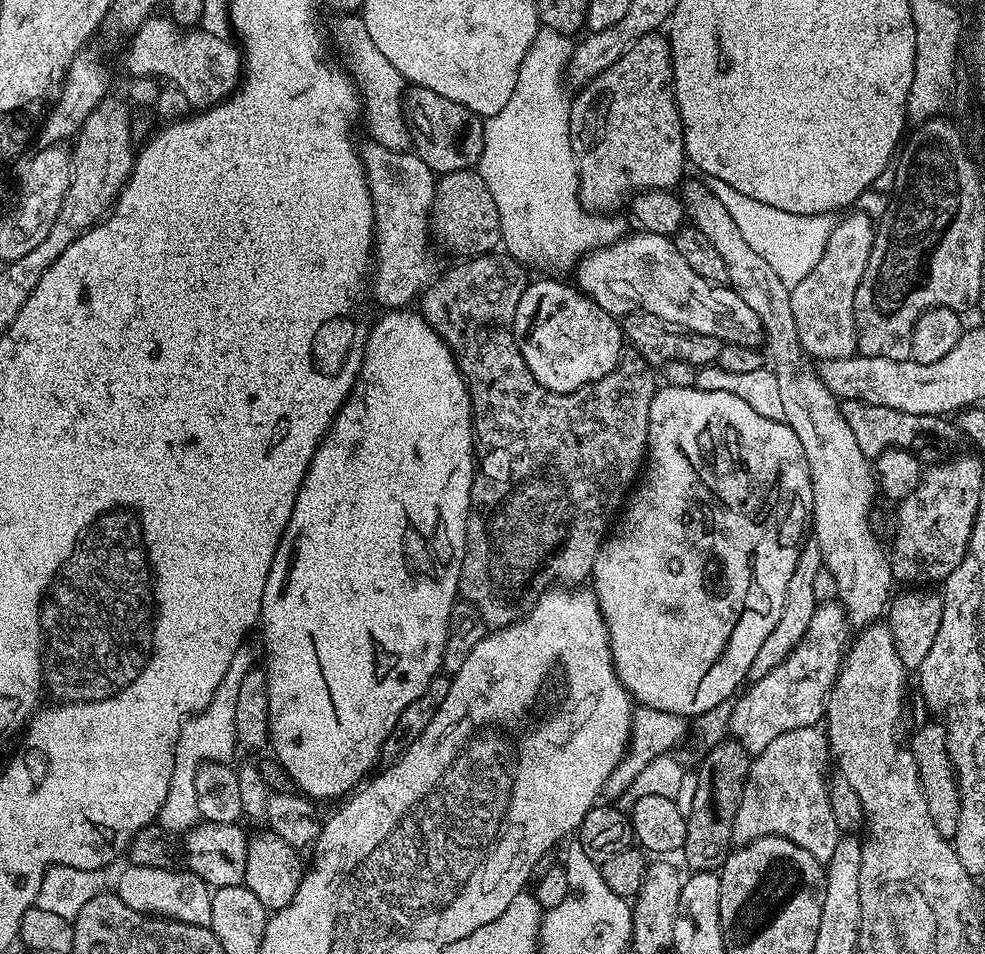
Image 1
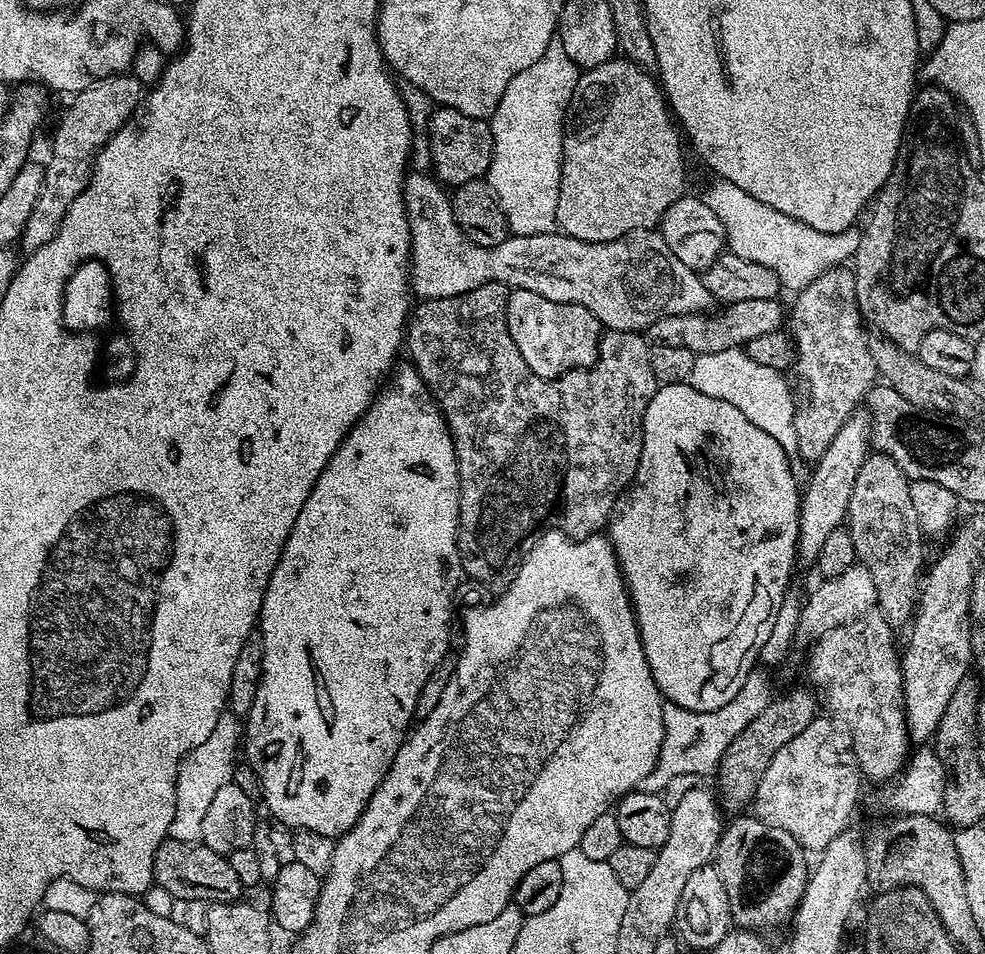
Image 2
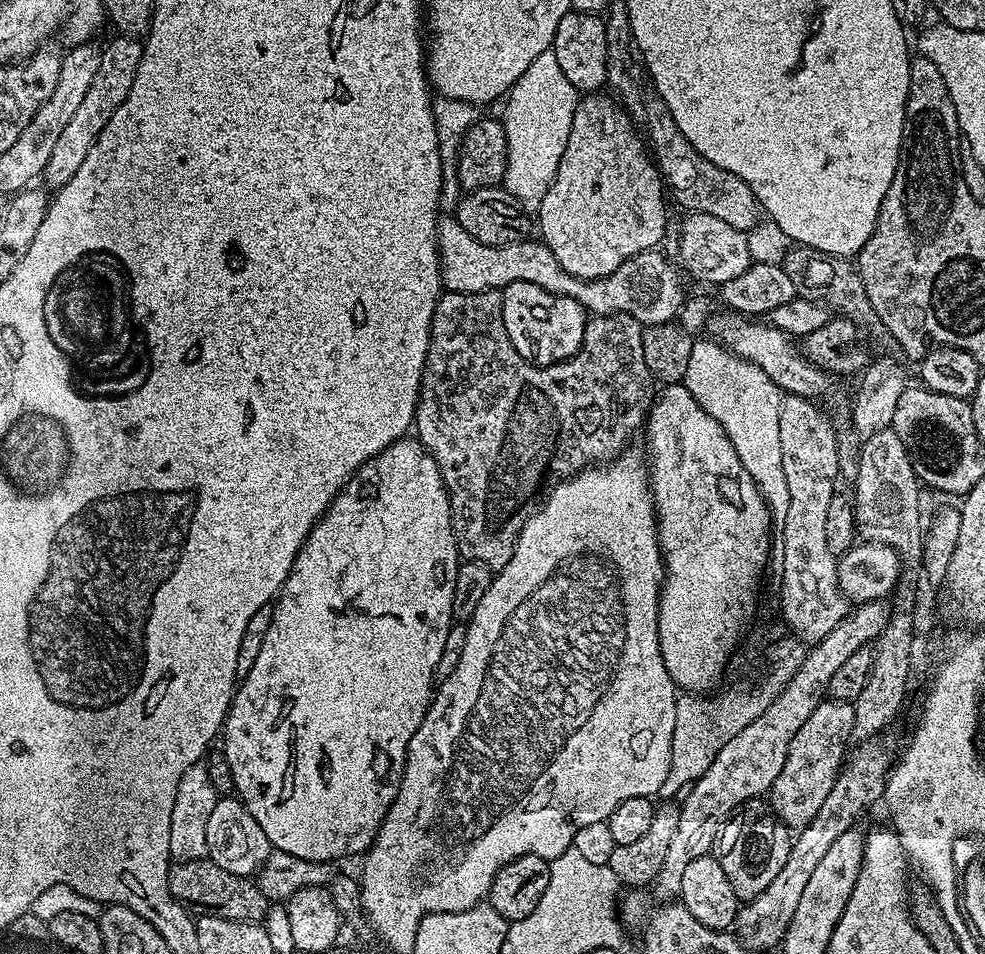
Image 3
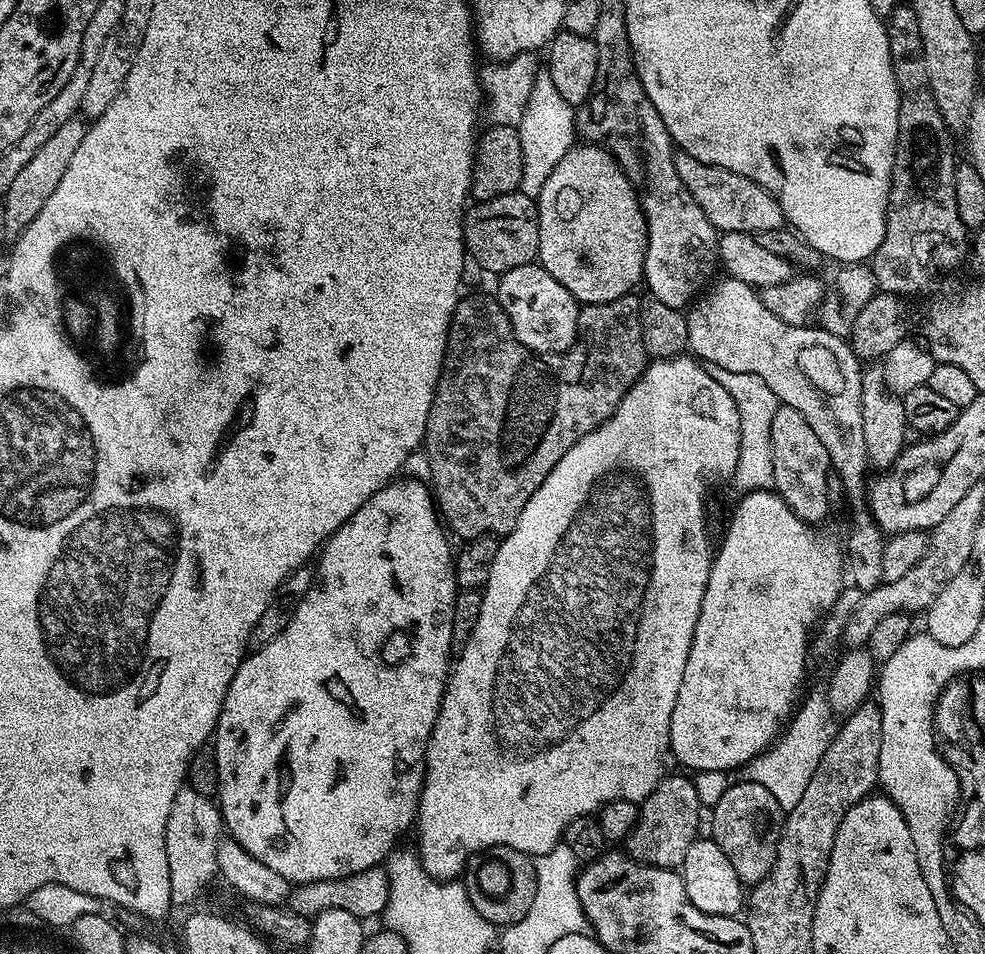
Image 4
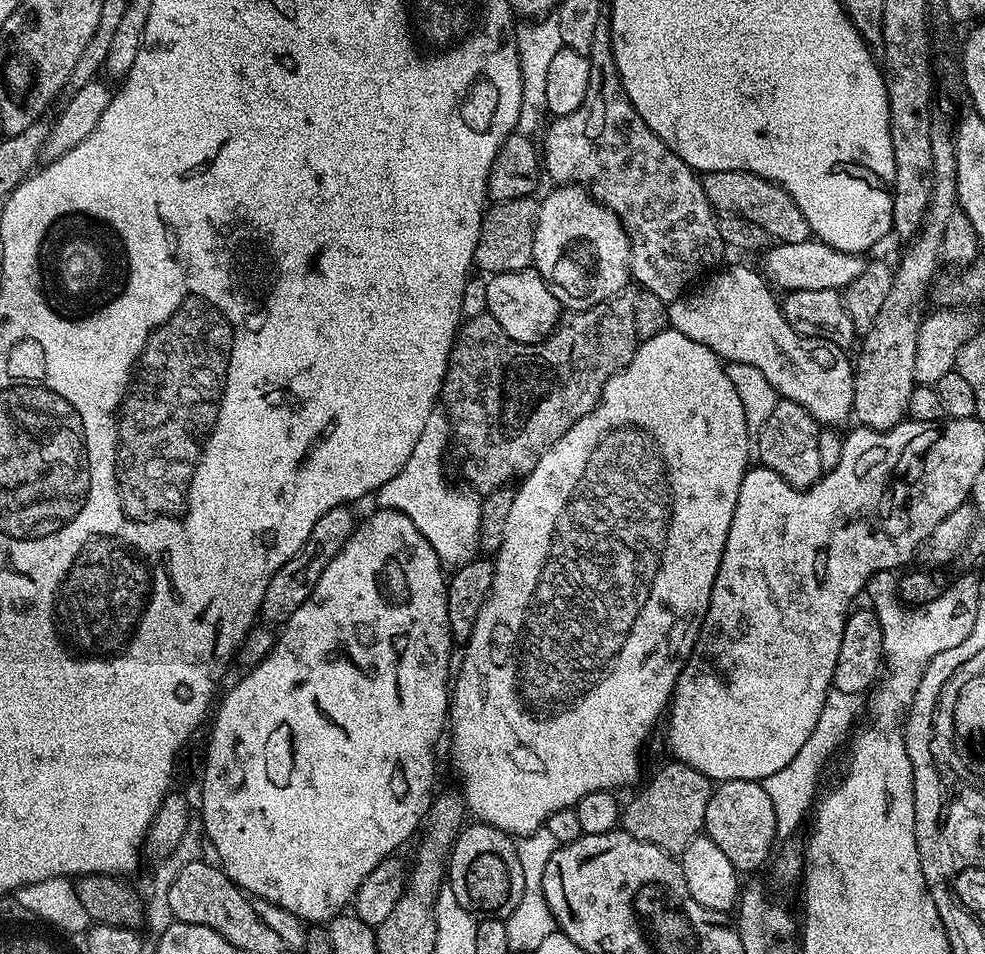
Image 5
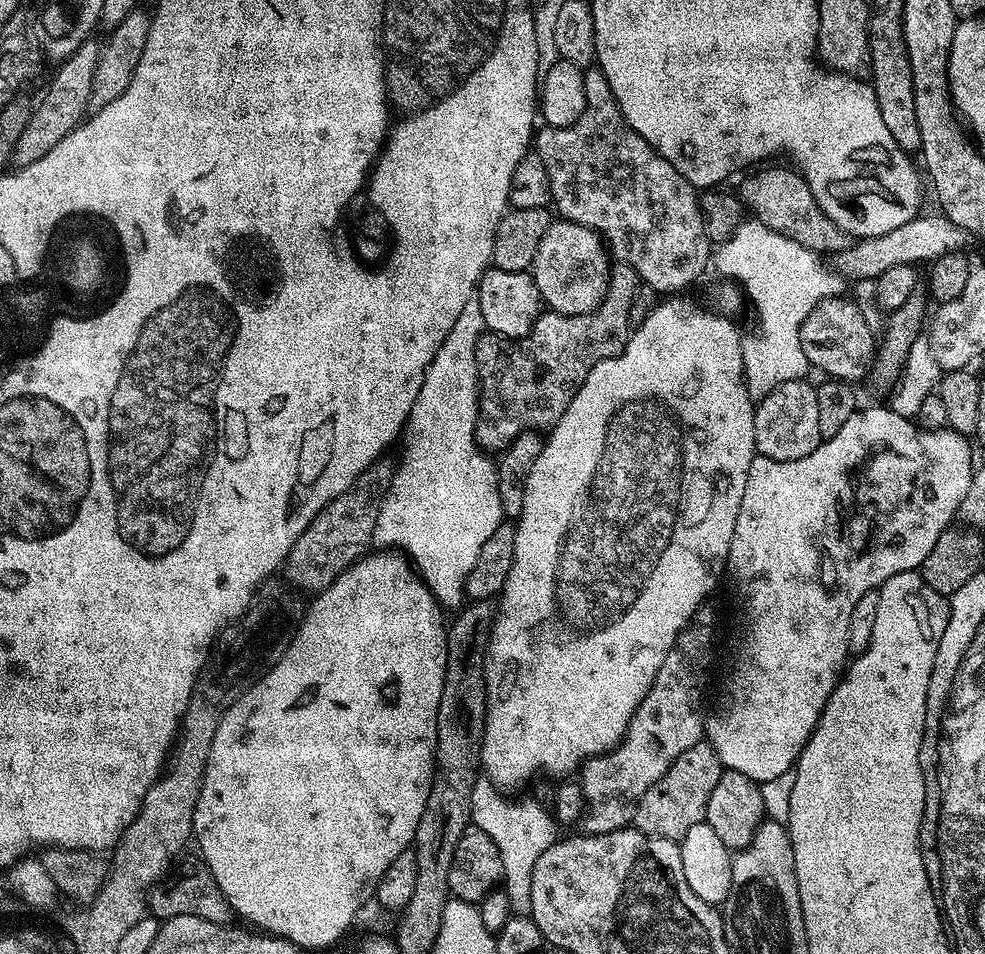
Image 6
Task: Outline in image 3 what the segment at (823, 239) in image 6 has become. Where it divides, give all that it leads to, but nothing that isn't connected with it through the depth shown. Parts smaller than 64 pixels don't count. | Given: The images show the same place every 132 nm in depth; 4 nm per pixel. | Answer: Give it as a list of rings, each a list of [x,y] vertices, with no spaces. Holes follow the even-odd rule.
[[[648,90],[642,96],[642,109],[644,108],[644,120],[648,123],[646,131],[646,144],[650,149],[650,155],[656,161],[657,168],[667,187],[673,201],[677,200],[682,207],[688,208],[689,213],[701,212],[710,214],[710,218],[722,218],[730,226],[734,226],[745,234],[752,231],[762,220],[760,203],[754,198],[750,186],[742,182],[730,170],[722,170],[722,166],[714,166],[707,158],[702,158],[690,142],[686,142],[682,130],[674,122],[670,110],[666,110],[666,102],[654,90]]]

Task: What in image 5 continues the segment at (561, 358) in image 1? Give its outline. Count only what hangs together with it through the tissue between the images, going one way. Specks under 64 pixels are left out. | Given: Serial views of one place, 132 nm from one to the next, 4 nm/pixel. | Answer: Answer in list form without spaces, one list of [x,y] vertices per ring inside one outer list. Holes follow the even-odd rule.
[[[497,272],[489,280],[492,281],[484,288],[483,307],[487,315],[492,316],[494,322],[498,322],[502,330],[506,330],[506,334],[510,334],[510,338],[523,344],[539,344],[555,332],[562,309],[558,298],[554,298],[554,294],[548,289],[548,283],[541,278],[539,272]]]

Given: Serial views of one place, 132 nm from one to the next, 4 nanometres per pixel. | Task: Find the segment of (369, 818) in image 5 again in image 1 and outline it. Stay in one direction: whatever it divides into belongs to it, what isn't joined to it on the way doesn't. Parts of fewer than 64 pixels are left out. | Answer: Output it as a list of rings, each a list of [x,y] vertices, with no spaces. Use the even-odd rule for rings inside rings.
[[[385,311],[384,317],[371,325],[356,384],[332,419],[323,442],[316,447],[314,458],[298,490],[290,522],[274,554],[270,574],[266,578],[266,590],[262,594],[258,628],[264,631],[263,663],[266,665],[270,694],[270,752],[276,755],[285,774],[297,784],[295,787],[312,802],[339,801],[347,797],[354,786],[359,785],[377,767],[375,764],[380,760],[380,751],[386,738],[394,730],[394,722],[398,722],[402,710],[406,710],[406,706],[410,706],[410,702],[414,702],[414,698],[418,698],[418,694],[422,694],[422,690],[426,690],[426,686],[430,686],[432,679],[441,671],[450,610],[458,602],[460,567],[466,550],[470,490],[472,479],[476,476],[472,396],[447,342],[440,338],[419,311],[412,311]]]

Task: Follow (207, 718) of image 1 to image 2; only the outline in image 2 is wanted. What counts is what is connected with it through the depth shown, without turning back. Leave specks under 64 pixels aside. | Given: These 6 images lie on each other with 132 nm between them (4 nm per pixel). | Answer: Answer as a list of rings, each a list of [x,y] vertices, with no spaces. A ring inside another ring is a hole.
[[[225,710],[225,712],[218,718],[217,724],[214,725],[214,730],[210,733],[210,738],[206,738],[206,742],[202,742],[198,746],[194,746],[184,756],[184,761],[180,764],[178,770],[178,778],[176,779],[176,809],[174,810],[174,822],[170,822],[170,830],[168,831],[169,837],[178,842],[190,842],[191,844],[198,844],[202,841],[202,818],[206,814],[206,806],[210,806],[211,800],[218,794],[218,790],[222,790],[222,786],[233,783],[234,777],[232,776],[236,772],[236,752],[238,756],[238,749],[242,744],[242,724],[237,717],[233,716],[231,712]]]

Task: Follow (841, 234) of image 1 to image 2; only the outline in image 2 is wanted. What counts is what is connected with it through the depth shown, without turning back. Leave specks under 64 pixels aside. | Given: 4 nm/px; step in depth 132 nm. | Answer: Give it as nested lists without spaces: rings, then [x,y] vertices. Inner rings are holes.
[[[841,266],[831,268],[822,273],[810,286],[801,292],[795,293],[796,305],[790,308],[790,335],[796,341],[795,371],[800,371],[804,379],[804,392],[808,395],[808,405],[797,407],[794,418],[794,430],[798,434],[800,443],[799,455],[819,458],[834,442],[834,434],[842,430],[842,426],[861,407],[862,401],[867,397],[868,391],[874,387],[878,380],[878,373],[874,366],[874,358],[870,358],[868,349],[869,337],[864,336],[865,321],[856,304],[856,273],[851,267]]]

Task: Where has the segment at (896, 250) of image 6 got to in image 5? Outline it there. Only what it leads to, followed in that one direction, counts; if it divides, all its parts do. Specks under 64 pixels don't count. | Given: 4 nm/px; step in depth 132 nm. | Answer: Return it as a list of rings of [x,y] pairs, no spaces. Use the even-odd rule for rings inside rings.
[[[809,238],[793,244],[773,243],[763,253],[765,277],[777,289],[784,288],[785,293],[798,290],[844,290],[862,274],[866,263],[859,252],[843,252],[834,250],[834,246],[823,244],[821,240]],[[765,255],[765,256],[764,256]],[[776,284],[777,285],[776,285]]]

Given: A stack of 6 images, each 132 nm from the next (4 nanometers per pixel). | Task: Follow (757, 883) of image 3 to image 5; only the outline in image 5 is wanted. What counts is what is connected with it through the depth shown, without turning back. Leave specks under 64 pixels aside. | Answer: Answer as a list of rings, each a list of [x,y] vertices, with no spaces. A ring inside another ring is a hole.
[[[759,780],[719,781],[712,789],[710,802],[706,802],[703,835],[709,836],[714,846],[719,846],[722,854],[730,858],[737,873],[756,872],[764,863],[767,865],[773,855],[772,843],[777,843],[778,837],[774,802],[770,802],[763,783]]]

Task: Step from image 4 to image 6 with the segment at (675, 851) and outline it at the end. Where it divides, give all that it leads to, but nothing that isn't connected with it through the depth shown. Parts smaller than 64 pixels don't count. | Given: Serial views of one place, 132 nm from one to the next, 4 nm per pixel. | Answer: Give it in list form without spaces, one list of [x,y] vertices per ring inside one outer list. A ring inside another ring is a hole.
[[[707,742],[690,746],[690,750],[682,750],[682,754],[674,758],[666,774],[662,774],[662,778],[658,778],[658,782],[654,782],[654,786],[650,786],[646,794],[642,794],[636,807],[636,831],[677,842],[681,840],[686,830],[705,823],[710,793],[714,786],[718,786],[718,778],[725,771],[718,754]]]

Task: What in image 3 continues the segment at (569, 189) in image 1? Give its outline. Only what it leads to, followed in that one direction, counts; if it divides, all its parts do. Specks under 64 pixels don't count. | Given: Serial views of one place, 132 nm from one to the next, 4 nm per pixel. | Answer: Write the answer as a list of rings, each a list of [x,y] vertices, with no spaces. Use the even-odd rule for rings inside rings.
[[[550,50],[538,54],[538,58],[530,62],[526,74],[522,74],[522,78],[518,78],[508,91],[508,105],[502,115],[508,147],[502,187],[518,198],[525,210],[539,209],[542,198],[546,198],[546,190],[550,190],[550,182],[554,182],[558,162],[562,162],[562,154],[570,138],[577,99],[576,88],[570,86],[566,74],[562,74],[562,66],[558,66],[558,58]]]

